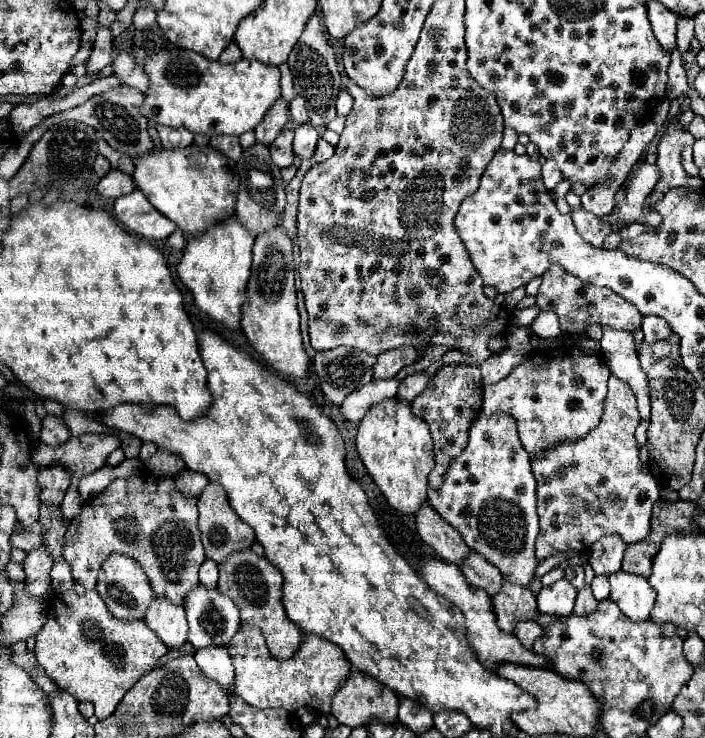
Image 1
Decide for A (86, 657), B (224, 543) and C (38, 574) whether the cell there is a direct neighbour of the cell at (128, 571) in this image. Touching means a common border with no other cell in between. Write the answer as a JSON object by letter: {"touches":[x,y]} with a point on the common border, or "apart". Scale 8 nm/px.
{"A":{"touches":[111,613]},"B":"apart","C":"apart"}

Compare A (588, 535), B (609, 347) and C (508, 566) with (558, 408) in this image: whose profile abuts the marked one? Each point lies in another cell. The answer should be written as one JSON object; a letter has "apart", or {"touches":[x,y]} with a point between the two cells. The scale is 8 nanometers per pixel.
{"A":{"touches":[588,433]},"B":{"touches":[606,364]},"C":{"touches":[516,427]}}

